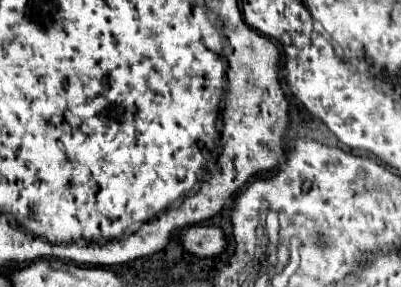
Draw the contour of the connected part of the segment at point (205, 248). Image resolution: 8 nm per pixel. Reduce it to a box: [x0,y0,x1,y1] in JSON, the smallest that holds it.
[181,226,229,258]

